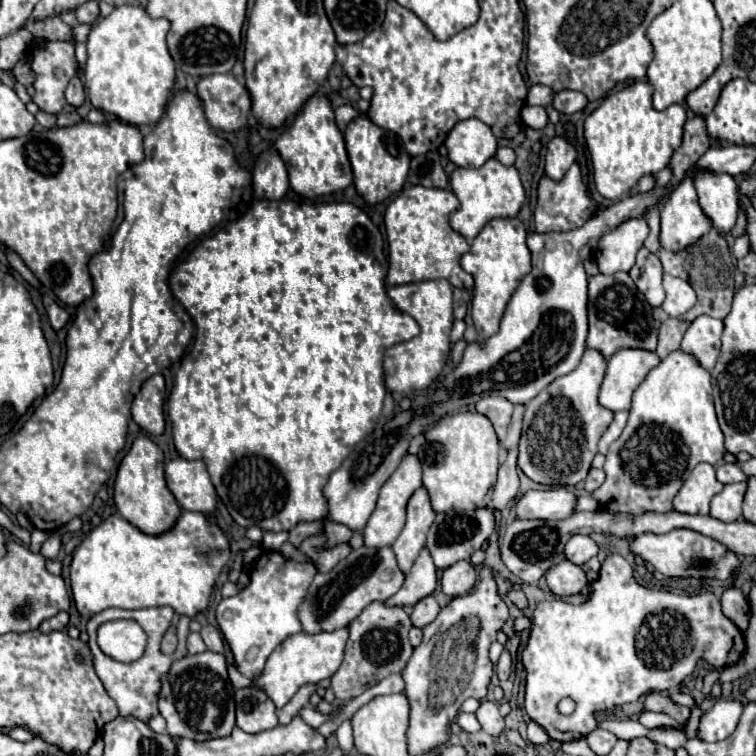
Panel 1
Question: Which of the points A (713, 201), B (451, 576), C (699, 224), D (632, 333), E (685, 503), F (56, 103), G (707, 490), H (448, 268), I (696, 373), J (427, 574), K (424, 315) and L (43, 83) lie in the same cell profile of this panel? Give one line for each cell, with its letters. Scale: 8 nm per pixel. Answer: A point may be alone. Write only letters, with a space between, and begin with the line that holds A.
A
B
C
D
E G
F L
H
I
J
K

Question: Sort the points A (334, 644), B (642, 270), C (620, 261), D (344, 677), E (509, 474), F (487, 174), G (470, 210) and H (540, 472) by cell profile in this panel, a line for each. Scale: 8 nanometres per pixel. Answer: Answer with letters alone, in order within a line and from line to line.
A
B
C
D
E
F G
H

